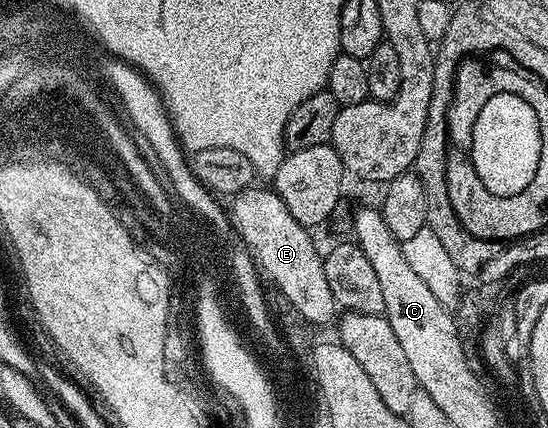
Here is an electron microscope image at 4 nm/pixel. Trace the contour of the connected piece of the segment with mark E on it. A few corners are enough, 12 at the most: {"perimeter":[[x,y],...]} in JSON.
{"perimeter":[[274,188],[229,218],[259,269],[311,325],[337,306],[308,226]]}

